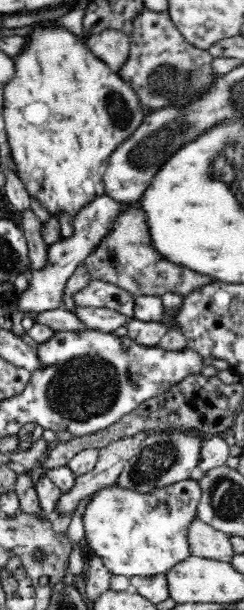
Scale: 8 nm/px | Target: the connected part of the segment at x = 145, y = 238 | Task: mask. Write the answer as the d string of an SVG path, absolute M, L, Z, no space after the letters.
M128 208L128 210L122 211L111 222L109 231L98 243L98 246L95 246L95 249L86 257L83 264L86 266L91 278L114 284L127 290L134 297L160 297L166 293L176 293L185 297L189 292L216 281L210 276L198 274L197 272L191 271L189 268L178 266L177 264L166 260L163 256L160 256L158 251L152 246L146 215L140 208Z

